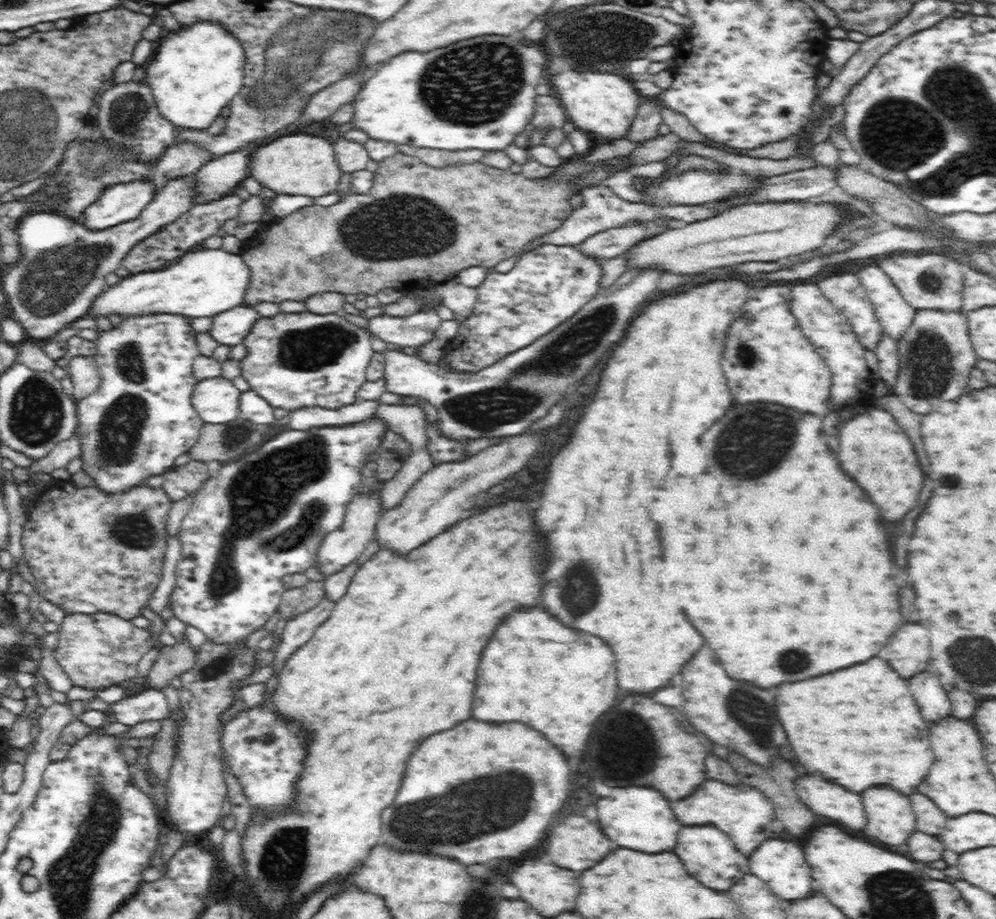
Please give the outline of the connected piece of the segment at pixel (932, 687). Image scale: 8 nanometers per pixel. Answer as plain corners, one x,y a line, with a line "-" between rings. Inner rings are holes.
926,670
916,674
912,680
908,681
908,684
928,724
938,724
944,718
951,716
951,705
947,692
933,673

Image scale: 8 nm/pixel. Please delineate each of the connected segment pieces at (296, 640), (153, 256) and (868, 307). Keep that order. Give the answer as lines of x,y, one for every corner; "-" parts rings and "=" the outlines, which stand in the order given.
323,593
312,608
289,618
285,624
282,642
274,652
273,676
278,677
279,668
285,663
285,660
290,658
290,655
300,646
306,644
314,636
318,626
330,618
336,603
334,599
330,599
=
236,191
205,203
197,203
170,224
160,227
155,233
137,242
123,258
121,265
131,274
159,270
168,262
179,259
190,250
197,249
204,240
216,236
228,220
237,220
242,203
242,198
=
840,274
822,280
818,286
826,294
826,299
844,313
861,347
875,352
885,332
874,305
866,299
860,280
852,274

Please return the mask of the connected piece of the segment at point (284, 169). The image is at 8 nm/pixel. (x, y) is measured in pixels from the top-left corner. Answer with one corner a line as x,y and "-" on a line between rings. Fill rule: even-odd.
314,134
284,135
253,148
249,162
250,176
278,195
302,195
312,198
335,193
342,182
342,168
335,156
334,144

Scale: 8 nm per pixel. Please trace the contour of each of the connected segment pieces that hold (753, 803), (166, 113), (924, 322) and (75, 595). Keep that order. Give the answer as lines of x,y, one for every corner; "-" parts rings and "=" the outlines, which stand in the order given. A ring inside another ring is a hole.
707,779
702,790
696,790
692,798
670,804
676,818
684,826
718,826
734,843
736,850
744,856
750,856
754,850
766,842
770,836
770,826
775,818
771,802
757,788
751,786
728,786
715,780
=
214,23
166,32
158,40
157,54
146,64
145,83
150,87
158,112
180,130
208,130
222,110
243,88
246,62
239,42
=
916,311
913,325
897,345
900,370
896,394
912,412
928,414
940,408
942,402
958,400
960,396
968,393
968,376
976,368
979,356
969,339
964,311
958,313
=
71,482
62,486
62,488
54,488
54,486
45,487
36,497
34,505
28,509
27,520
24,526
22,526
21,540
23,557
28,567
30,567
32,575
35,577
40,596
57,605
66,613
110,613
118,615
124,620
134,620
134,618
142,616
146,610
150,610
150,596
156,592
156,588
158,588
158,584
162,580
162,574
164,574
167,540
170,537
167,530
167,522
172,506
173,501
163,486
150,488
150,486
144,485
144,483
117,493
106,493
106,491
103,491
96,485
76,488

